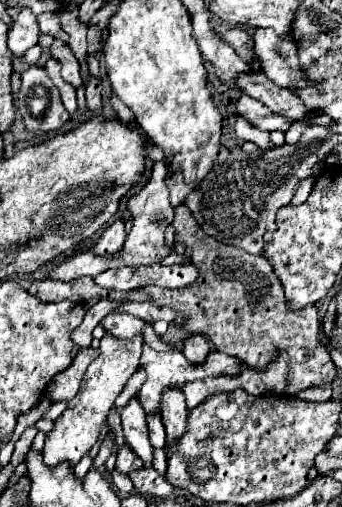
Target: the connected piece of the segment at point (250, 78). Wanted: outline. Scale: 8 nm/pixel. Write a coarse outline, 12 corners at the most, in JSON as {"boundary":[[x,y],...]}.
{"boundary":[[262,71],[242,73],[238,89],[276,115],[302,121],[308,109]]}

